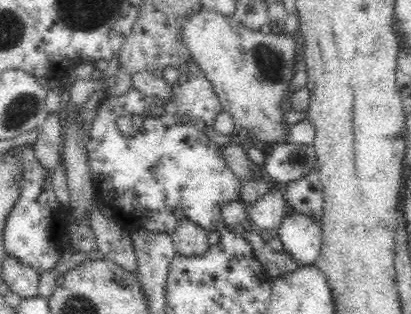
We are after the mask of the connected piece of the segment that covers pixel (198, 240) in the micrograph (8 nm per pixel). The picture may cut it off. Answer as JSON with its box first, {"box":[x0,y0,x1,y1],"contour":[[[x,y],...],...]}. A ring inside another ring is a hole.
{"box":[171,217,211,257],"contour":[[[181,217],[179,225],[171,234],[176,253],[184,257],[196,257],[206,253],[211,244],[207,238],[208,230],[188,218]]]}

